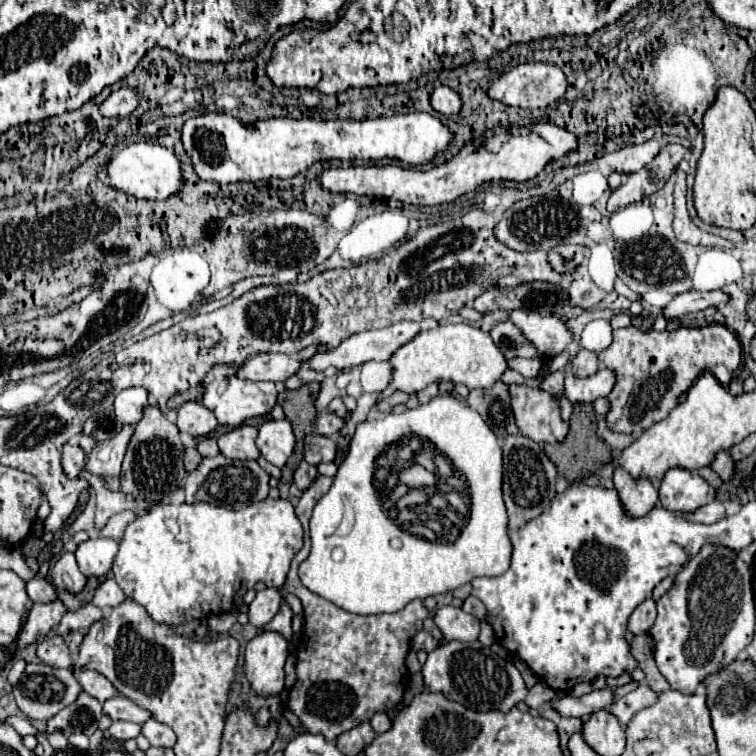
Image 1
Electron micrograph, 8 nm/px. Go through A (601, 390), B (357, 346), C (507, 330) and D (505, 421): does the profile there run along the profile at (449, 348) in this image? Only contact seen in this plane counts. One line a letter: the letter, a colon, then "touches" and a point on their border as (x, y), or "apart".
A: apart
B: touches (403, 344)
C: touches (496, 346)
D: touches (484, 388)

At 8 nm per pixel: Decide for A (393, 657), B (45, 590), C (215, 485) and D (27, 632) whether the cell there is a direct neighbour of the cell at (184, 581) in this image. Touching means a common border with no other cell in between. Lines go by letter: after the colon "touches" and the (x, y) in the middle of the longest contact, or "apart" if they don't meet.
A: touches (303, 543)
B: apart
C: touches (224, 506)
D: apart

